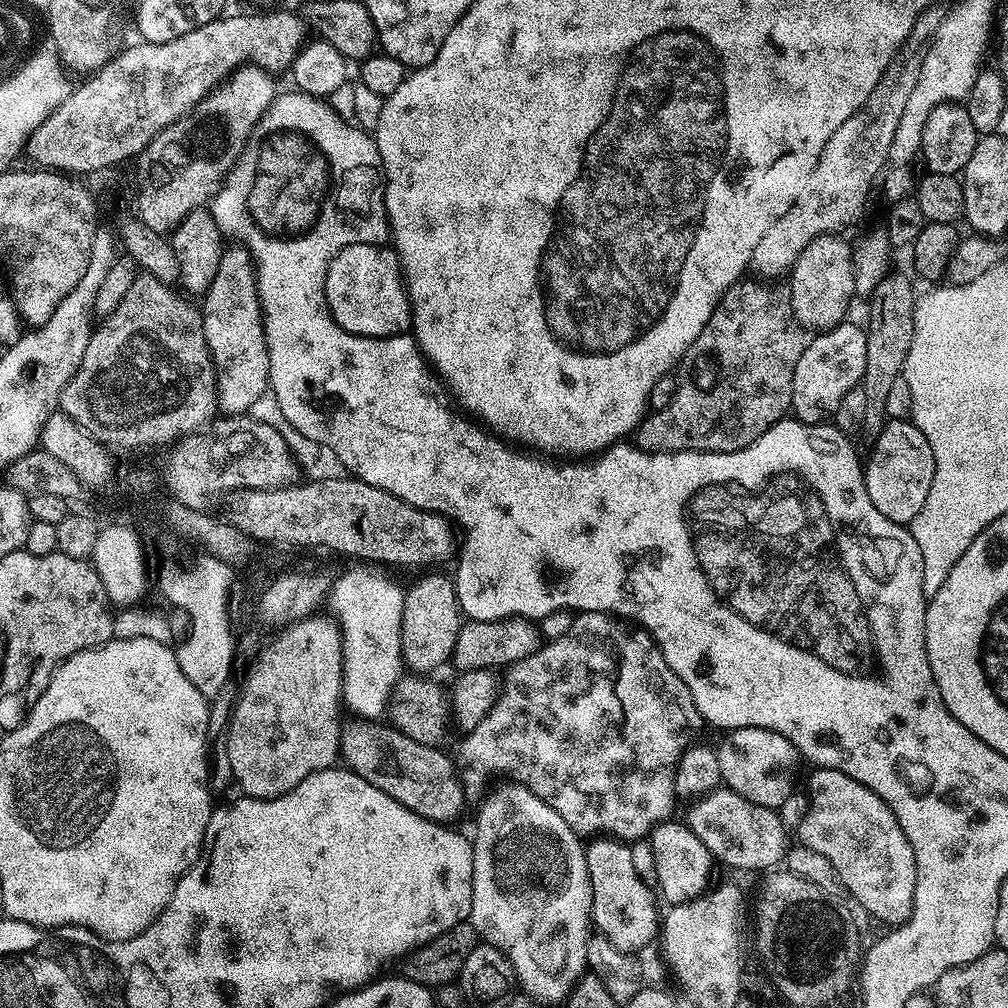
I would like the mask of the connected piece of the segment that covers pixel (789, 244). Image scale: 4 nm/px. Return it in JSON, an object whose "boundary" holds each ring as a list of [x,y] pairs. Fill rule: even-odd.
{"boundary":[[[929,6],[918,14],[910,34],[892,55],[886,70],[882,70],[882,78],[878,78],[878,86],[870,90],[870,98],[866,98],[863,108],[846,118],[846,122],[830,134],[830,142],[826,142],[824,153],[818,158],[814,170],[810,170],[806,182],[802,182],[796,201],[788,207],[786,214],[769,225],[758,246],[754,246],[750,268],[753,273],[757,272],[757,277],[768,282],[772,282],[775,276],[787,277],[794,262],[798,262],[798,254],[802,254],[814,238],[843,233],[847,224],[854,223],[863,214],[868,191],[875,180],[877,183],[888,164],[888,151],[894,130],[898,130],[902,110],[913,103],[915,96],[912,95],[916,87],[921,87],[922,62],[928,57],[932,36],[944,20],[944,14],[943,7],[935,6]]]}

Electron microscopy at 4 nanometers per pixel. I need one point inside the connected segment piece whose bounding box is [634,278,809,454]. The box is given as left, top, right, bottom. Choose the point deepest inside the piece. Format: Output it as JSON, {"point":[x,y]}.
{"point":[735,381]}

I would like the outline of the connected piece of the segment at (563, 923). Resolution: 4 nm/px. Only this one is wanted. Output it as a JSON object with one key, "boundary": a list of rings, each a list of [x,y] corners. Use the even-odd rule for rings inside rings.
{"boundary":[[[511,782],[505,783],[505,788],[500,788],[484,805],[480,808],[480,813],[476,816],[476,837],[471,837],[472,846],[472,914],[470,923],[476,928],[476,935],[483,943],[494,946],[499,952],[504,954],[508,960],[509,967],[512,968],[512,974],[515,983],[520,984],[520,988],[525,997],[536,1001],[537,1005],[560,1004],[563,1005],[572,993],[572,988],[580,981],[581,976],[585,975],[588,963],[586,962],[586,946],[588,938],[593,931],[592,922],[592,887],[590,886],[590,874],[586,866],[585,845],[581,837],[576,835],[566,822],[549,804],[542,802],[528,788],[521,787],[520,784]]]}

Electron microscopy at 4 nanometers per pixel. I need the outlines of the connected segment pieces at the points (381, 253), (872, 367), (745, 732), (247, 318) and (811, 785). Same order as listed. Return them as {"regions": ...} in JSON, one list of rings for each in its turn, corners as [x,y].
{"regions":[[[[350,243],[336,252],[327,267],[324,298],[331,316],[355,336],[399,335],[411,325],[411,305],[403,285],[395,249],[370,243]]],[[[895,274],[887,275],[870,297],[870,320],[866,329],[866,370],[862,387],[866,394],[866,414],[862,418],[859,435],[864,435],[866,445],[879,441],[886,423],[886,398],[893,382],[902,378],[908,347],[912,341],[912,311],[917,297],[912,296],[912,284]]],[[[733,728],[716,748],[718,770],[723,787],[737,792],[758,806],[779,809],[797,787],[798,753],[782,734],[761,728]]],[[[225,247],[218,274],[214,274],[210,290],[202,297],[204,337],[212,356],[216,406],[228,418],[240,418],[248,414],[254,402],[269,391],[270,358],[264,341],[264,324],[260,315],[260,299],[256,294],[254,265],[237,248]]],[[[816,768],[813,776],[809,778],[807,791],[810,793],[806,816],[802,818],[800,825],[794,829],[796,836],[803,847],[815,850],[822,854],[838,870],[838,878],[844,884],[844,891],[850,897],[853,896],[866,911],[880,920],[886,920],[890,926],[899,926],[912,915],[912,903],[914,902],[914,886],[916,885],[916,859],[914,850],[902,834],[902,826],[894,818],[894,814],[862,782],[854,782],[846,774],[829,768]]]]}

